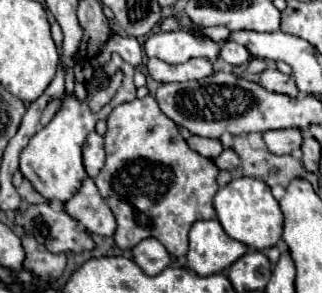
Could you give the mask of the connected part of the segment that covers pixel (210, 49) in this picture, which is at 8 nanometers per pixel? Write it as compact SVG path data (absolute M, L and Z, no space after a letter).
M169 31L155 33L147 37L143 49L147 57L157 57L165 63L185 63L193 57L205 57L215 61L225 41L215 42L205 37L195 37L187 31Z

